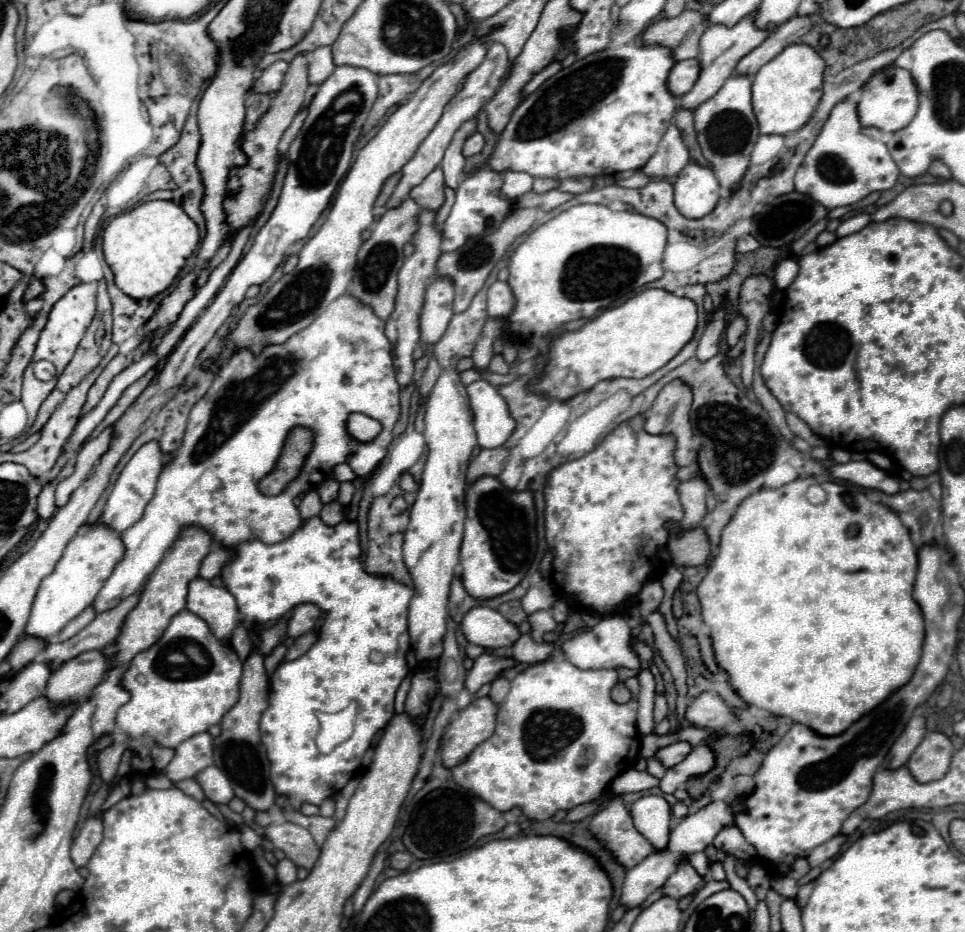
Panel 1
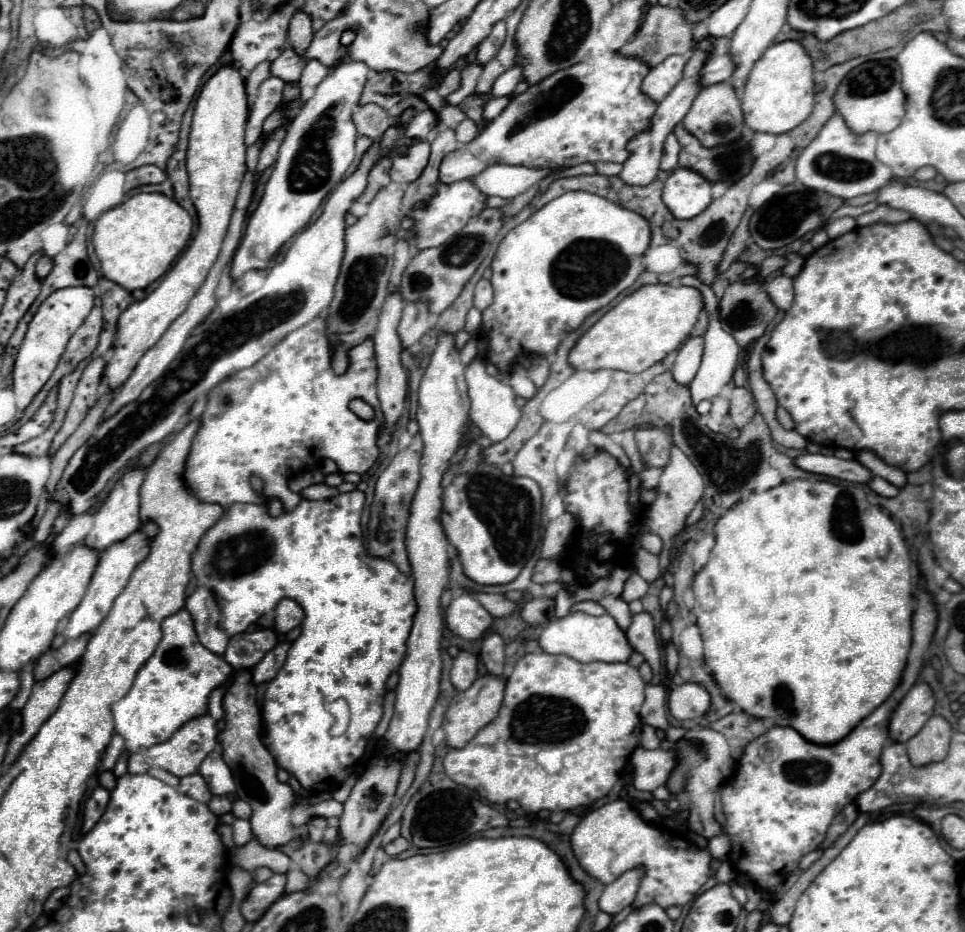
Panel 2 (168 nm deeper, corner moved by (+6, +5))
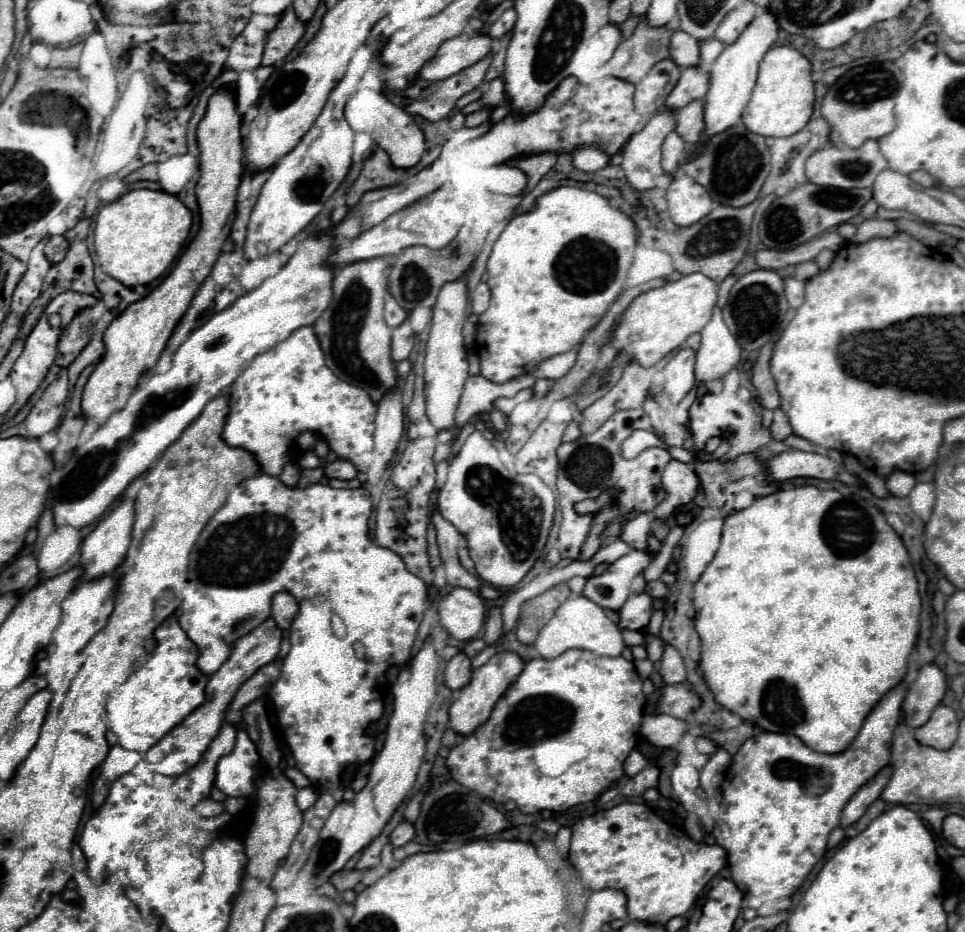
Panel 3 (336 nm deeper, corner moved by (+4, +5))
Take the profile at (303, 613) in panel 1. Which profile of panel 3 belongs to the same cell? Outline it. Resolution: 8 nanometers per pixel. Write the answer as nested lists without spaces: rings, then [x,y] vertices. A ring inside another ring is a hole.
[[[278,593],[272,601],[272,617],[280,629],[290,629],[298,613],[298,603],[290,593]]]

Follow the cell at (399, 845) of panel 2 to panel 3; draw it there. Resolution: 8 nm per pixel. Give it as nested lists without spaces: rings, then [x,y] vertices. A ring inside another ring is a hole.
[[[404,821],[390,835],[392,847],[404,847],[412,839],[414,839],[414,825],[412,823],[404,823]]]

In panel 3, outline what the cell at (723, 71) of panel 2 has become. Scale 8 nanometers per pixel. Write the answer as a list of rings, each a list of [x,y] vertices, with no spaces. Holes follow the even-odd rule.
[[[686,67],[682,69],[682,77],[674,91],[666,99],[668,109],[682,109],[692,99],[704,99],[704,91],[708,91],[708,71],[706,67]]]

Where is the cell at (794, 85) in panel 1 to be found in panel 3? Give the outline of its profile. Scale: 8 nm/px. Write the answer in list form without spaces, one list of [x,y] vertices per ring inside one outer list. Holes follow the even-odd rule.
[[[790,45],[772,47],[760,61],[758,81],[744,109],[742,121],[748,131],[764,137],[790,137],[798,133],[814,111],[814,81],[810,61]]]

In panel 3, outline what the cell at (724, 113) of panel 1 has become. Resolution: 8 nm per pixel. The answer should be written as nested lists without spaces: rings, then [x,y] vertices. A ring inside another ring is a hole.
[[[692,101],[676,113],[676,133],[694,145],[704,133],[704,101]]]

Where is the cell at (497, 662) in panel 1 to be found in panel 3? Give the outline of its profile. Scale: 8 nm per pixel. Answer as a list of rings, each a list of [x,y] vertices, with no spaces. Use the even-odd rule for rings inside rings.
[[[458,653],[456,657],[452,657],[446,665],[446,671],[444,671],[444,681],[450,689],[462,689],[470,683],[470,677],[472,677],[472,663],[468,659],[466,653]]]

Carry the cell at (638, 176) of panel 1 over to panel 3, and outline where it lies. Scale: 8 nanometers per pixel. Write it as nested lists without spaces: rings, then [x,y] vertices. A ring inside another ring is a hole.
[[[658,111],[646,123],[646,127],[634,133],[622,153],[622,169],[628,183],[646,191],[656,187],[656,179],[664,175],[660,165],[662,159],[662,143],[666,135],[676,127],[676,115],[668,115],[668,111]]]

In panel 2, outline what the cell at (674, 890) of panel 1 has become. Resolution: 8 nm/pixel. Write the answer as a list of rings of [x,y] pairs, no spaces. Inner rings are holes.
[[[612,801],[580,819],[570,835],[572,851],[580,867],[602,885],[616,881],[622,873],[642,867],[644,877],[632,903],[634,909],[642,905],[660,905],[668,909],[672,905],[682,907],[696,897],[700,887],[708,881],[712,855],[708,849],[700,849],[682,837],[672,837],[656,823],[644,821],[628,801]]]

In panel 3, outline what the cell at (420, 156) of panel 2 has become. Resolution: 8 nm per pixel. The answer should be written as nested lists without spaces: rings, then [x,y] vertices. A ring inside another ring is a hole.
[[[358,89],[346,103],[344,109],[346,121],[356,133],[368,133],[372,137],[372,143],[384,149],[392,161],[394,167],[398,169],[412,169],[424,155],[426,151],[426,139],[424,133],[416,127],[414,119],[394,103],[390,103],[380,91],[372,89]]]

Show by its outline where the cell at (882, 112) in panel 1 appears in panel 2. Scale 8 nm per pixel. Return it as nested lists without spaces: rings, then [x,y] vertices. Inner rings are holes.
[[[894,59],[884,61],[866,61],[860,67],[852,69],[844,81],[838,85],[834,95],[834,107],[846,121],[852,133],[862,135],[868,131],[890,133],[898,127],[904,115],[904,95],[900,89],[900,67]]]

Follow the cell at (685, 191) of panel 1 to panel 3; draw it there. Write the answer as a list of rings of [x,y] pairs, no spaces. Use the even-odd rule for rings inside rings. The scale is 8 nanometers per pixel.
[[[676,175],[672,179],[666,199],[670,219],[680,227],[688,227],[712,211],[708,191],[704,191],[694,179],[688,179],[688,175]]]

